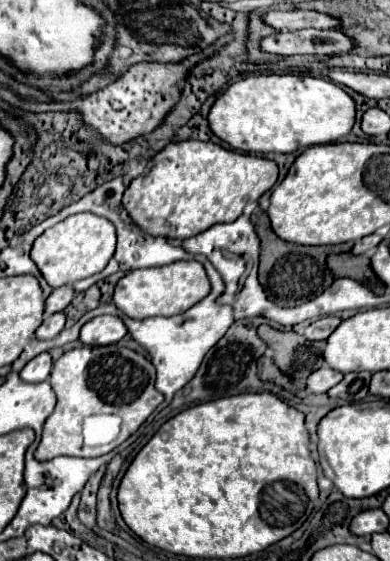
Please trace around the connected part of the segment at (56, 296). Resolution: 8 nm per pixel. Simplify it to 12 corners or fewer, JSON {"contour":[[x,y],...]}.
{"contour":[[72,287],[54,289],[46,299],[46,315],[64,311],[74,297]]}

